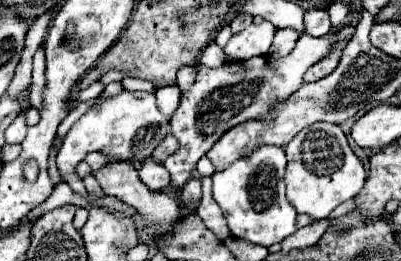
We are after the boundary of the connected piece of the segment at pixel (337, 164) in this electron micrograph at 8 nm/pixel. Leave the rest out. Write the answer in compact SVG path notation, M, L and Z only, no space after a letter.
M316 122L300 130L286 144L286 158L288 158L284 174L286 198L298 214L308 214L314 220L328 218L338 204L360 194L366 180L364 164L352 152L346 134L338 124Z

